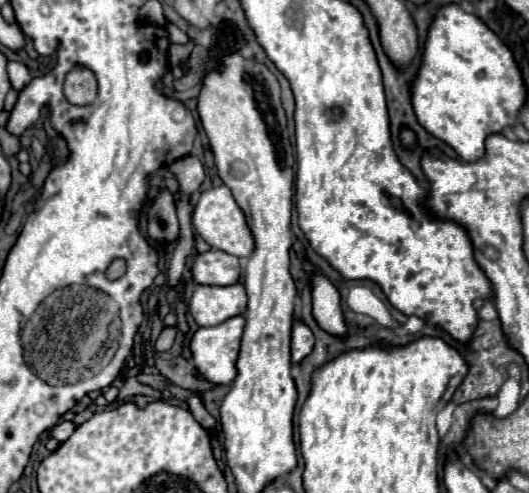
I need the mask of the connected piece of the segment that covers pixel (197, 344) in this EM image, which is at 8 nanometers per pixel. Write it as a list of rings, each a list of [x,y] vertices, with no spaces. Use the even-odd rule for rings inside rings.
[[[234,316],[214,328],[198,328],[190,340],[190,352],[196,364],[196,374],[212,384],[230,384],[236,376],[236,358],[244,332],[244,316]]]

